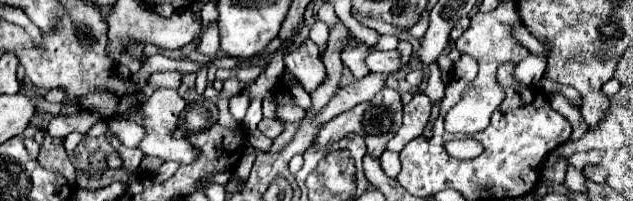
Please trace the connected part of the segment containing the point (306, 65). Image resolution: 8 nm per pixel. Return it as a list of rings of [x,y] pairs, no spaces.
[[[307,38],[297,50],[289,52],[285,58],[285,68],[289,72],[293,72],[301,82],[303,82],[303,88],[311,94],[327,76],[327,70],[325,70],[325,64],[323,60],[319,58],[319,52],[317,52],[317,46]]]

